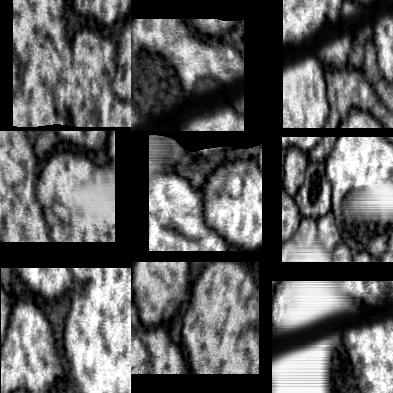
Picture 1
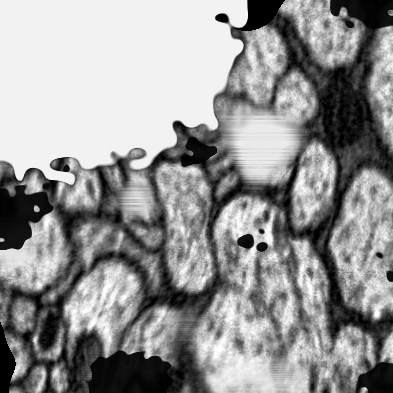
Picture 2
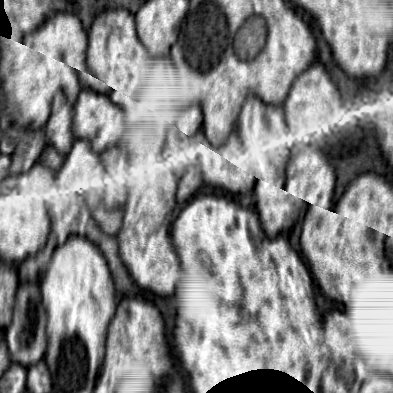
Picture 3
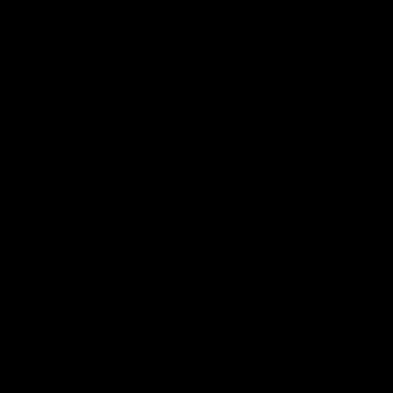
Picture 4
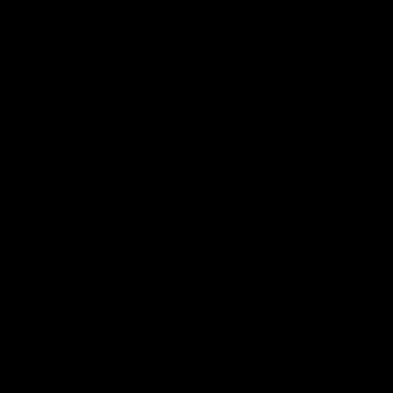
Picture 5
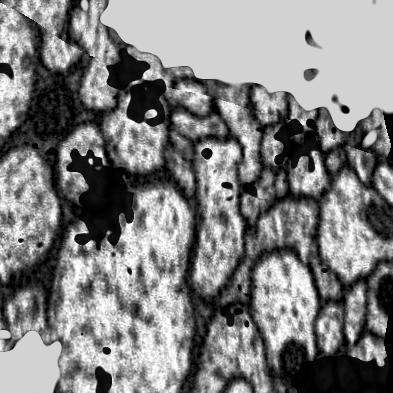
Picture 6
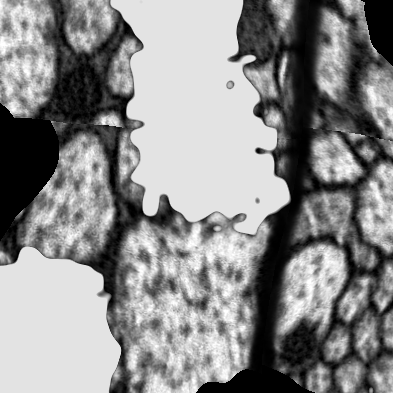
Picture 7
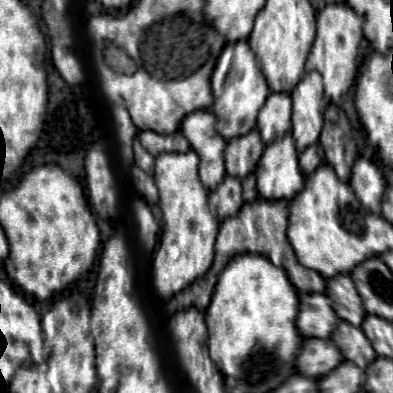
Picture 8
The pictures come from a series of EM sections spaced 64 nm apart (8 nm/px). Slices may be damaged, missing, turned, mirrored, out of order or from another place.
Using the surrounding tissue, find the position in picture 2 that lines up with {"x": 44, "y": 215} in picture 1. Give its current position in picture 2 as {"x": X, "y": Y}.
{"x": 214, "y": 252}

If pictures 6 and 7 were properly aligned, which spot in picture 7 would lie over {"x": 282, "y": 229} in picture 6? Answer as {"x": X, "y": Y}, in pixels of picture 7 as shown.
{"x": 316, "y": 220}

